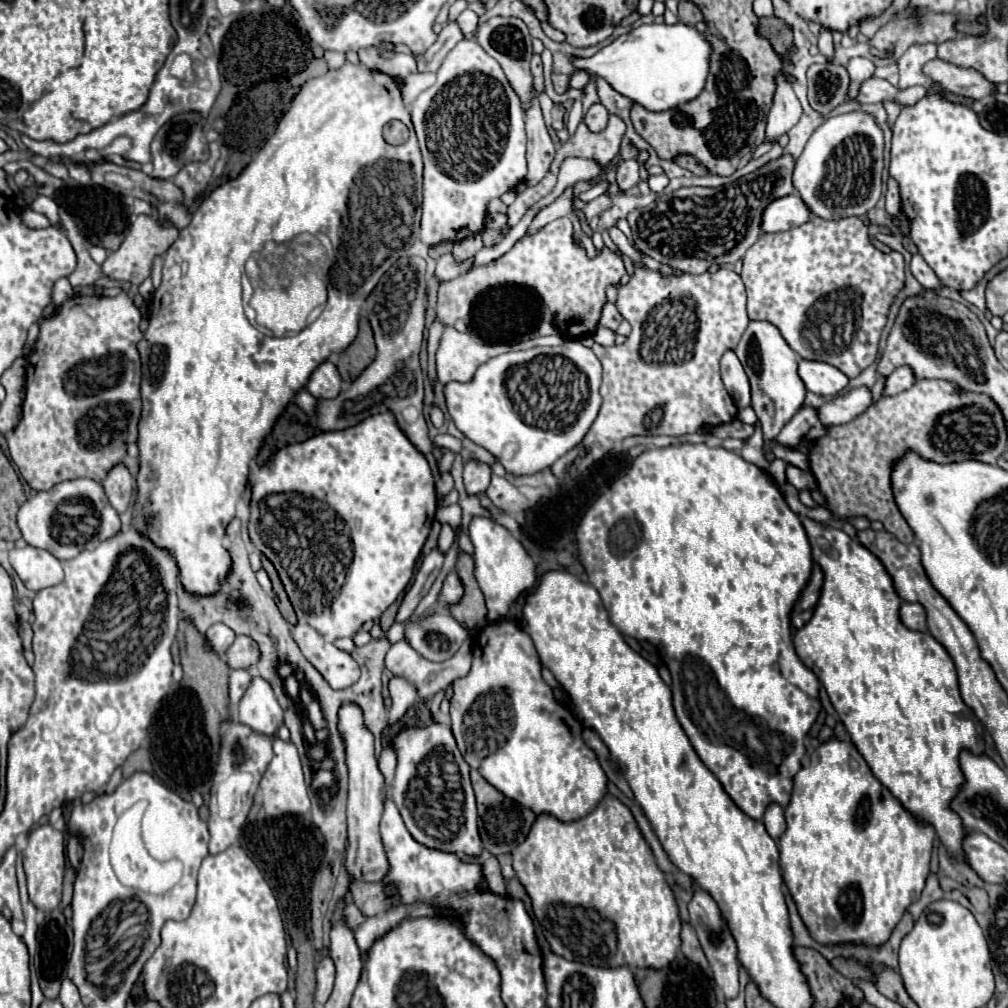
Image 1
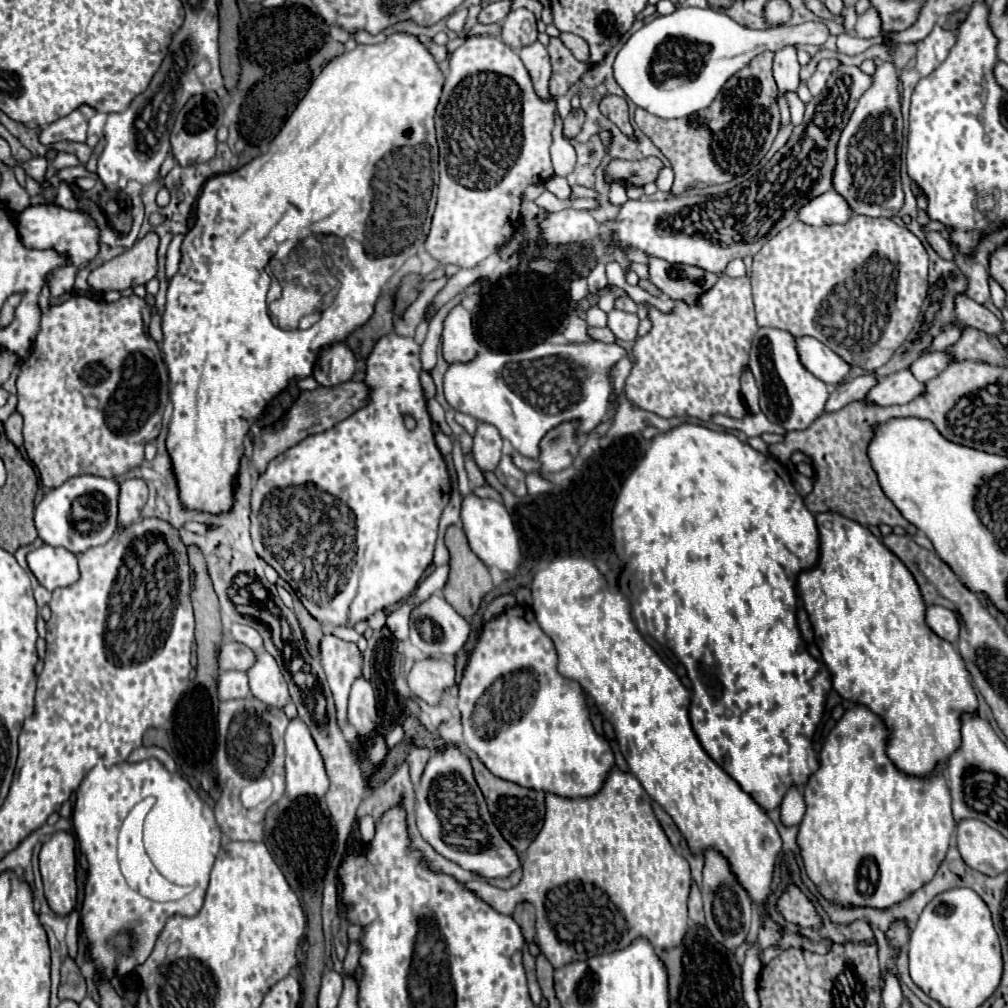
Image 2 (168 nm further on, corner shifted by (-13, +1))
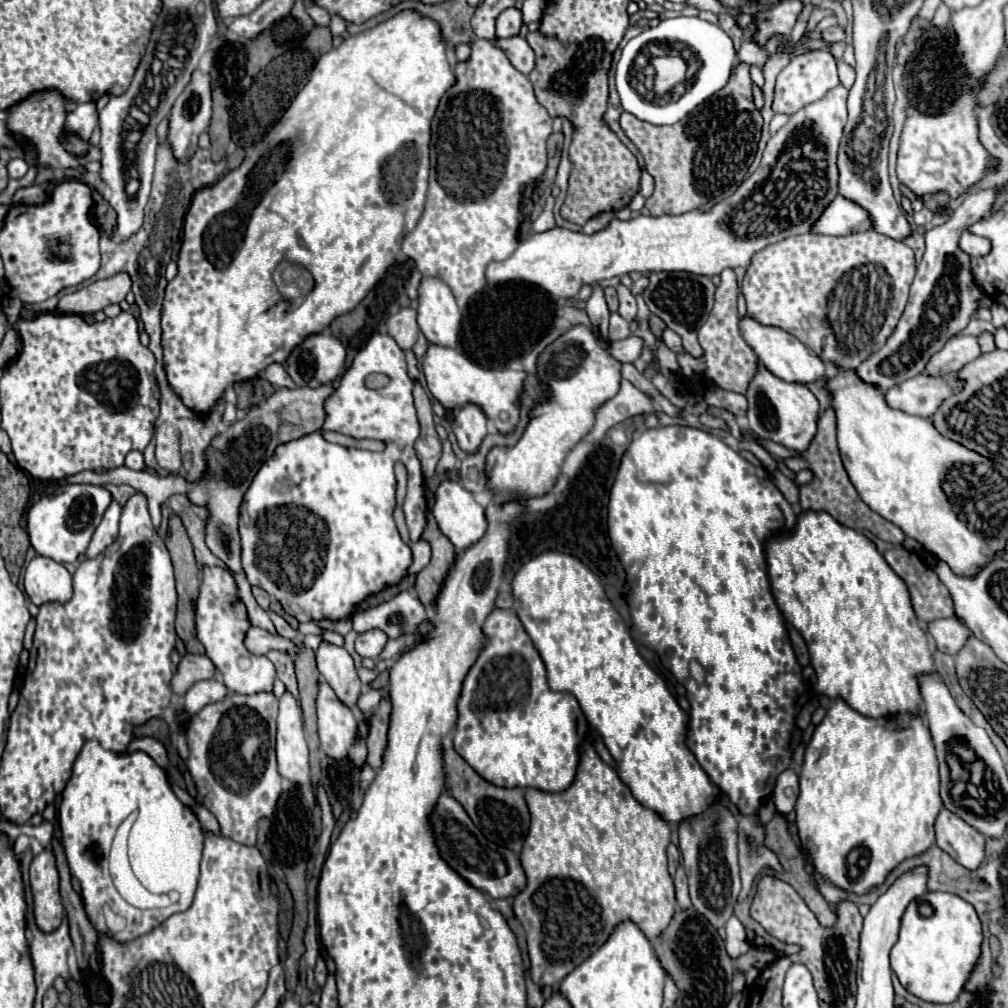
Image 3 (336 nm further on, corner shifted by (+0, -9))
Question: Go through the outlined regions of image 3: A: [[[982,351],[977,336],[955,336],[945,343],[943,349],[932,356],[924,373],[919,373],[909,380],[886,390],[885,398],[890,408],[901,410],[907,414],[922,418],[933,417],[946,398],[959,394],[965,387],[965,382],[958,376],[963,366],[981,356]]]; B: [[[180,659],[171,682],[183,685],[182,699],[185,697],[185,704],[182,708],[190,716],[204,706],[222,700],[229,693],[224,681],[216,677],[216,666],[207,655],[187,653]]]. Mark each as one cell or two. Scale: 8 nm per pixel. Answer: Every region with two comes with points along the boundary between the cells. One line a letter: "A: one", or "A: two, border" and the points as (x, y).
A: two, border (924, 373), (931, 375), (948, 372), (957, 373)
B: two, border (215, 677), (197, 680), (183, 693)

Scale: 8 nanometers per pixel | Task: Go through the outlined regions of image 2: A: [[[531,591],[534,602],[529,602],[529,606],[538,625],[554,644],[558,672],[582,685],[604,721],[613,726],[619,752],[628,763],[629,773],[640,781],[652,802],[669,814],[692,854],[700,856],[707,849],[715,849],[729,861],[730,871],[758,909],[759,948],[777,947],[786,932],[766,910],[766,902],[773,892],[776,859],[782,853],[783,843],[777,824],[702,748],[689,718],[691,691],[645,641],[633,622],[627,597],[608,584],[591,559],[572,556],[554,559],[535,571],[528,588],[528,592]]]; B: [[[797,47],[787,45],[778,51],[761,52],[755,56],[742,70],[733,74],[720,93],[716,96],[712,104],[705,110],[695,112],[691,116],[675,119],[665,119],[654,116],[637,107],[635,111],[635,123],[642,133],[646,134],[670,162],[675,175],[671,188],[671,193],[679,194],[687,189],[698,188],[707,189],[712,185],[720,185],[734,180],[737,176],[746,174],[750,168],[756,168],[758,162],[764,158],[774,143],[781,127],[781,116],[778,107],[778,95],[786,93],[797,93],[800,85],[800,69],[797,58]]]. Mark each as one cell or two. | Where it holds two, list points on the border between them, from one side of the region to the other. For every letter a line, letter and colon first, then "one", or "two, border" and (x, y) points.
A: one
B: two, border (775, 52), (772, 60), (772, 77), (779, 93)

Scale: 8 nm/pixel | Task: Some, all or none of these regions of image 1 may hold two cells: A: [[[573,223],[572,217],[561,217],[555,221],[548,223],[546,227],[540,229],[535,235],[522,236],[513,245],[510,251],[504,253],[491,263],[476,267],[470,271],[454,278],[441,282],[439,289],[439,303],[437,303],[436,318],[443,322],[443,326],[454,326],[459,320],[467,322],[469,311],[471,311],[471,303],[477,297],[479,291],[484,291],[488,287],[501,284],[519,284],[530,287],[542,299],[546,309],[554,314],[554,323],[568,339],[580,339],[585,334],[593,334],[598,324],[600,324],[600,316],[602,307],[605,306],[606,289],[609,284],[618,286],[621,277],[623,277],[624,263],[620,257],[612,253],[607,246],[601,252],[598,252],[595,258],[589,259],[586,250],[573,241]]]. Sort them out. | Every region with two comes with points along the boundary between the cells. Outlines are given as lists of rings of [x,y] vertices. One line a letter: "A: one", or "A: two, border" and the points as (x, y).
A: one

